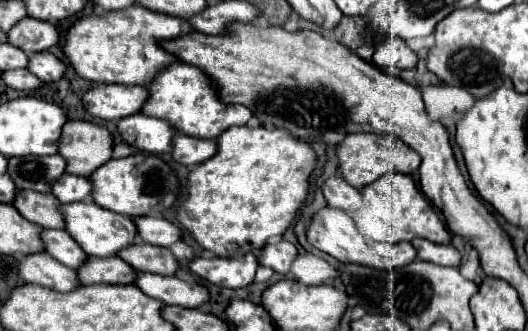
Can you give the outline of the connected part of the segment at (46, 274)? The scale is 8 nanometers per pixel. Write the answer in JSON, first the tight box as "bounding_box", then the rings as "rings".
{"bounding_box":[16,253,80,293],"rings":[[[48,253],[26,255],[18,261],[16,269],[18,269],[18,275],[22,281],[34,283],[40,287],[48,287],[48,289],[54,289],[60,293],[72,291],[80,285],[76,279],[76,271],[50,259]]]}

